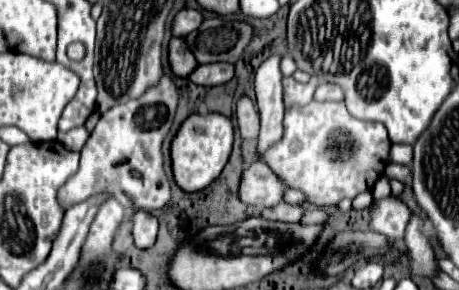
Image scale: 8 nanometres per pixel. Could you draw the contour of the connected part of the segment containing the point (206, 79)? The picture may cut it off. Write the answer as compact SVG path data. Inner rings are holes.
M216 62L216 64L204 64L198 66L190 76L188 76L194 84L200 86L220 86L226 84L228 80L234 78L234 64L230 62Z

